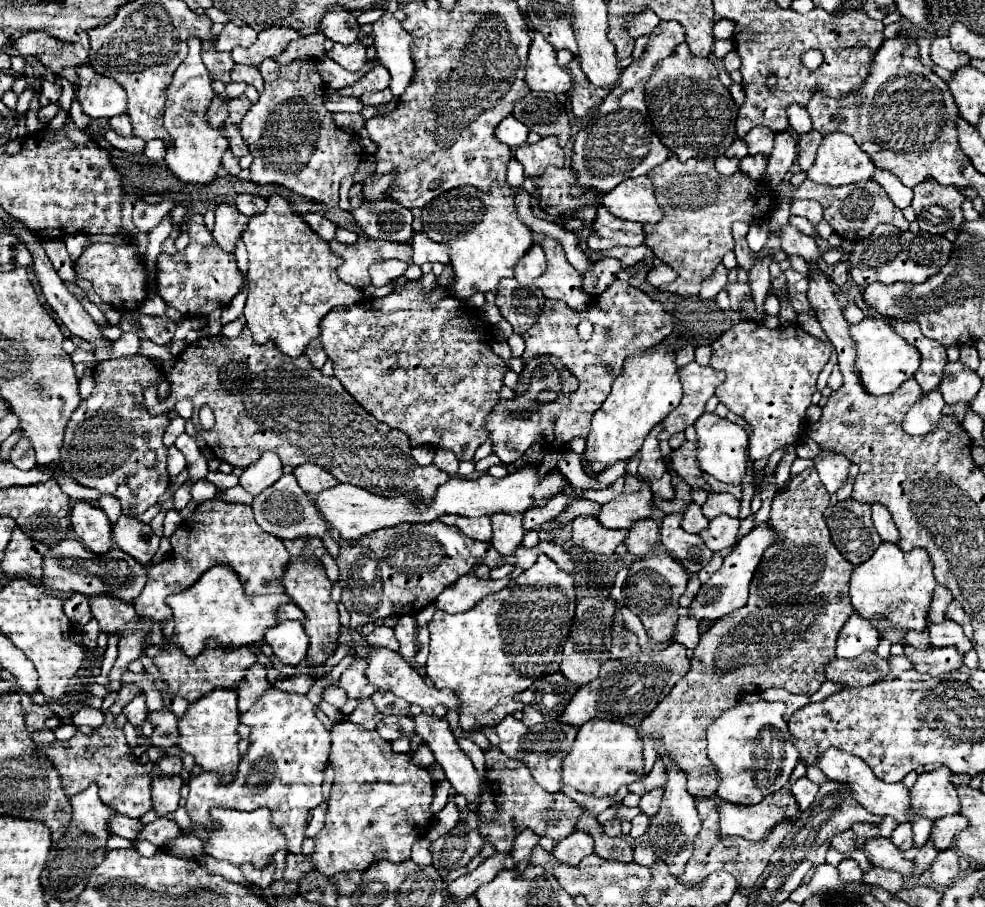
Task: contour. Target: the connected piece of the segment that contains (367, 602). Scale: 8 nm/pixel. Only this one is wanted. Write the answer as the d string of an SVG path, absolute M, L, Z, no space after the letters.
M438 519L432 523L400 523L400 527L388 527L384 531L374 531L358 543L342 547L338 561L340 571L352 573L352 587L344 585L342 603L350 613L350 629L362 627L366 623L374 623L376 619L384 619L388 615L416 615L428 603L432 603L448 585L458 581L458 577L470 573L474 565L486 563L492 569L504 563L516 565L520 569L530 569L540 553L546 553L552 561L558 563L562 571L568 571L576 581L588 579L584 571L576 569L576 561L570 553L566 553L560 545L550 541L540 541L534 549L518 547L510 557L494 551L490 543L472 541L464 533L456 531L456 527L448 527Z

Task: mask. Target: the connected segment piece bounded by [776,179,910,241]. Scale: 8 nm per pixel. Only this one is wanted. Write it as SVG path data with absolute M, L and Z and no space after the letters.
M806 179L802 185L794 187L792 183L782 181L776 187L776 197L780 201L794 201L794 199L814 199L824 207L824 219L832 225L832 229L844 237L844 239L864 239L868 237L876 225L880 223L894 223L900 231L908 231L908 221L902 215L902 209L898 209L886 195L886 191L876 181L864 181L864 183L852 183L844 187L830 187L830 185L818 185Z

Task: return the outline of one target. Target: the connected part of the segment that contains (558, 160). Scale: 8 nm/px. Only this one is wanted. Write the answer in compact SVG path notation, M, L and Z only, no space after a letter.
M544 137L536 145L524 143L516 149L514 157L524 165L526 177L540 177L550 165L564 167L564 151L556 137Z

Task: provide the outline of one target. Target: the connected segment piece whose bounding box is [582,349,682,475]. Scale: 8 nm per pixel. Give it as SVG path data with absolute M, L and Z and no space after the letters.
M648 349L638 353L640 355L634 355L624 363L624 371L616 377L612 393L592 417L582 461L582 467L584 469L590 467L592 475L602 473L616 461L626 461L634 457L640 451L648 431L680 405L682 383L678 379L674 355L666 349L662 351Z

